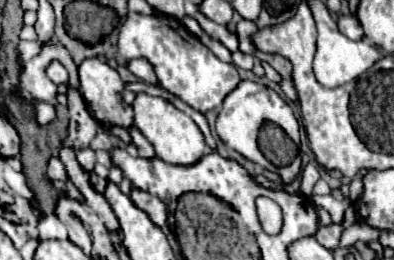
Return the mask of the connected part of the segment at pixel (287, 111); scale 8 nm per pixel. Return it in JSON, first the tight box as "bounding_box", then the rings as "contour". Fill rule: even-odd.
{"bounding_box":[216,81,300,183],"contour":[[[240,81],[238,87],[234,91],[230,91],[230,95],[226,95],[222,107],[220,107],[220,113],[218,113],[218,119],[216,119],[216,133],[218,137],[228,145],[232,147],[234,151],[238,151],[240,155],[244,155],[246,159],[262,165],[264,169],[268,171],[274,171],[282,177],[284,183],[292,183],[294,177],[300,173],[300,163],[290,163],[286,167],[276,167],[274,163],[270,163],[268,159],[264,159],[264,155],[260,153],[258,149],[258,129],[264,121],[272,121],[276,123],[278,127],[282,127],[286,131],[286,135],[294,141],[294,143],[300,143],[300,127],[298,127],[298,121],[292,113],[292,109],[286,105],[286,101],[276,93],[272,91],[268,85],[262,85],[262,83],[256,83],[256,81]]]}

